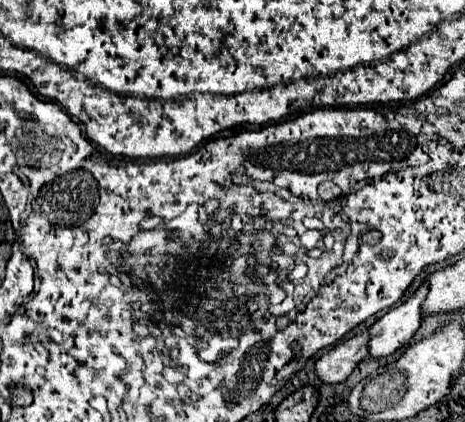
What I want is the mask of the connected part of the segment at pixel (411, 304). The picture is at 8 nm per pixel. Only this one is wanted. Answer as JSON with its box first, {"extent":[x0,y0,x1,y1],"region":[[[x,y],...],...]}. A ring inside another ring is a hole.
{"extent":[370,278,428,358],"region":[[[428,278],[400,306],[386,312],[370,328],[370,356],[386,358],[408,344],[422,324],[422,304],[428,296]]]}

